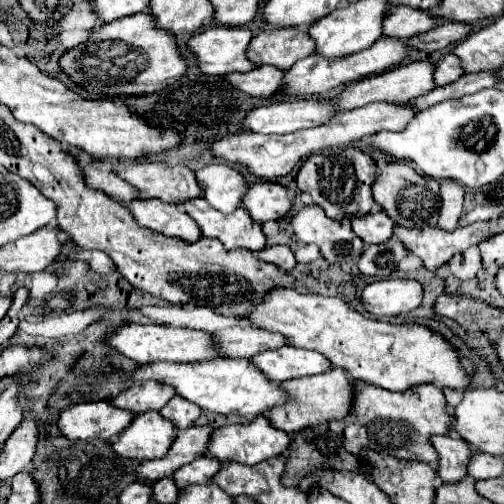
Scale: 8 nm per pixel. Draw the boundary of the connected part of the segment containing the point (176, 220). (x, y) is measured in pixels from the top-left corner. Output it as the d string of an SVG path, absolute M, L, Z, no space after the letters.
M148 199L148 201L132 201L126 205L134 219L156 233L162 233L166 237L178 237L184 241L196 241L200 237L200 227L196 221L182 211L176 203L164 203L160 199Z

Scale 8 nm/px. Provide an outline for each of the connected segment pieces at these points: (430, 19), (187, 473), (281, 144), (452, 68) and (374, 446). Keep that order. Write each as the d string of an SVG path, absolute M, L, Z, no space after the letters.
M392 7L388 9L388 15L384 19L384 35L388 37L414 37L414 35L420 35L424 31L430 31L432 27L440 25L442 19L434 19L434 15L430 11L416 11L414 7Z
M204 455L194 459L192 463L180 467L176 473L174 473L174 481L178 487L188 487L188 485L194 485L194 483L208 483L212 481L212 477L216 475L216 471L222 467L220 461L216 459L206 459Z
M370 103L352 111L344 111L344 115L336 115L332 121L328 121L326 125L320 127L312 127L312 129L300 129L288 135L256 135L256 133L240 133L240 135L230 135L224 137L220 141L216 141L210 149L210 153L224 161L224 163L236 163L246 167L252 175L272 181L276 177L284 177L288 175L294 165L302 159L306 159L308 155L316 153L318 149L328 149L328 147L340 147L340 145L348 145L352 141L358 141L366 135L374 135L380 133L384 129L388 131L400 131L404 129L412 119L414 119L414 111L408 111L408 107L404 107L404 103Z
M454 53L444 55L444 59L436 65L436 83L438 85L448 85L454 83L456 79L460 79L464 75L462 67L460 67L460 59L456 59Z
M362 385L362 387L356 387L354 411L342 423L344 423L344 447L348 453L352 453L356 457L362 457L364 451L380 451L380 453L386 453L386 455L392 455L398 459L436 465L436 449L432 447L430 437L450 433L452 415L448 413L448 405L446 405L446 397L444 397L442 389L438 389L434 385L420 385L414 391L406 391L406 393L394 393L394 391L386 391L382 387Z

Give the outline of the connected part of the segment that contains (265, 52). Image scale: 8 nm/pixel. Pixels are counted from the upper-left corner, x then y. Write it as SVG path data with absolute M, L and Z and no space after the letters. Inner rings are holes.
M272 27L254 35L246 55L256 65L290 69L298 59L314 51L316 47L312 47L306 27Z

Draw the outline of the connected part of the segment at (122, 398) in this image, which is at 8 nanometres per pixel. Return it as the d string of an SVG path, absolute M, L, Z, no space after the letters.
M140 383L122 391L112 399L112 403L132 413L146 413L160 411L160 407L164 407L164 403L168 403L174 395L176 391L172 391L172 387L164 387L164 383Z

